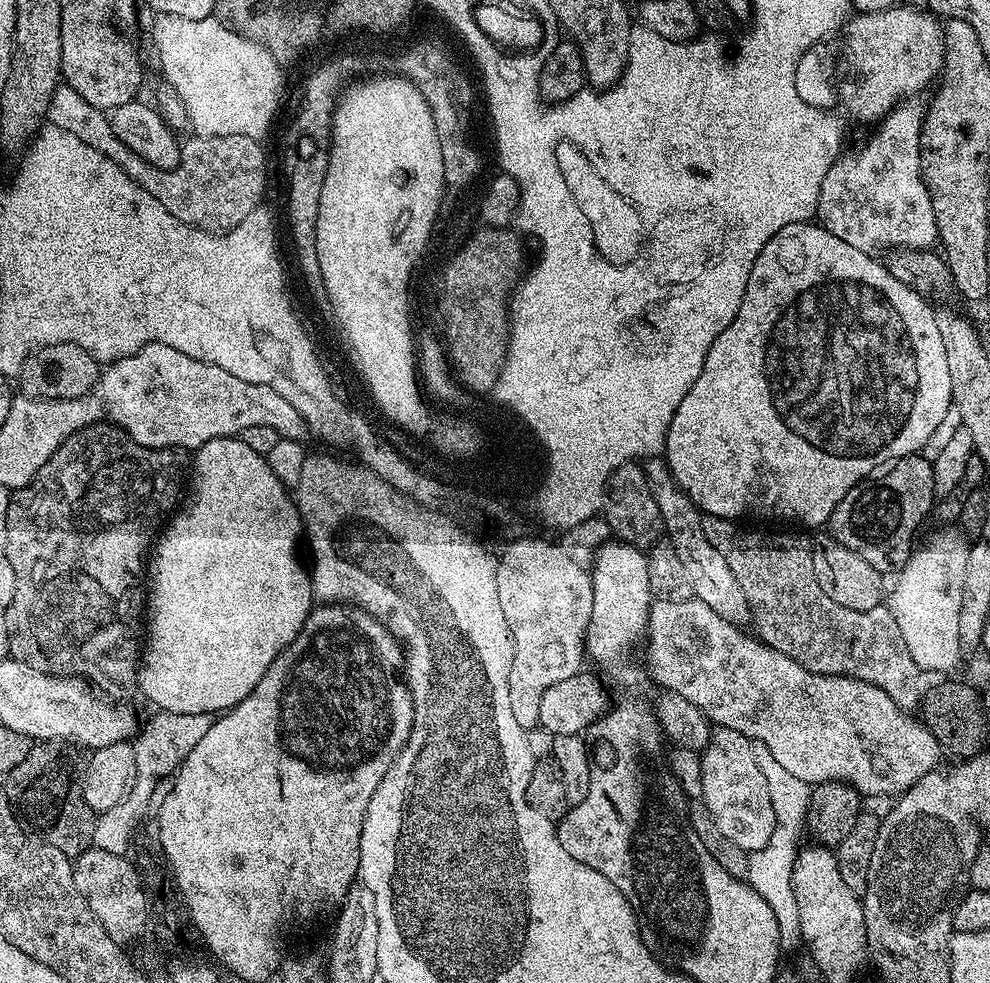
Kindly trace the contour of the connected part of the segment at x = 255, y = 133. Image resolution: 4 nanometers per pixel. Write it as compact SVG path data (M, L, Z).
M161 16L155 17L156 25L152 28L152 40L156 43L156 56L160 59L160 68L164 71L167 87L172 88L177 94L178 98L182 98L182 102L186 106L186 112L188 114L188 121L193 133L197 136L229 136L235 132L240 132L243 136L249 136L255 140L267 137L268 131L265 129L265 124L268 124L270 116L276 115L275 104L277 100L277 89L280 88L280 76L276 75L275 65L272 64L272 60L268 59L268 55L265 55L260 48L255 48L252 44L246 44L243 40L237 40L232 33L225 32L224 27L217 27L215 23L197 23L192 24L189 20L179 20L177 16Z

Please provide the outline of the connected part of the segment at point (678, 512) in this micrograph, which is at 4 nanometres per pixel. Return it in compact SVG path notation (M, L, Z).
M647 459L642 467L649 484L652 485L654 502L658 502L663 535L672 543L674 550L678 550L682 570L686 570L686 578L690 578L693 597L706 602L706 606L710 606L722 618L726 618L726 622L737 626L743 625L743 620L747 621L750 616L748 599L742 594L730 566L726 566L726 558L722 558L722 554L713 546L712 537L706 531L705 517L700 509L687 492L676 485L665 459Z

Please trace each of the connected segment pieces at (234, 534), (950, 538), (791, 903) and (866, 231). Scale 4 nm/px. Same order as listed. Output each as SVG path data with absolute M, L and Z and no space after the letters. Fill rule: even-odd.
M223 436L206 442L194 453L194 463L190 469L190 492L192 497L184 509L181 507L167 521L166 527L159 533L154 547L150 552L150 563L146 572L150 577L150 612L152 617L146 620L146 651L142 656L142 663L138 669L138 692L144 695L150 703L162 712L173 712L174 714L223 714L232 708L270 670L270 662L278 658L280 651L302 630L309 612L314 607L312 599L312 578L307 567L300 565L296 557L296 543L302 540L302 521L300 509L297 508L295 499L286 489L285 481L277 479L276 473L272 471L272 465L267 459L259 456L235 436Z
M952 526L946 528L948 529L945 532L930 537L921 548L919 545L913 551L895 577L896 585L893 588L891 585L890 595L886 600L887 608L894 614L894 622L898 622L898 630L902 630L902 638L906 638L910 658L914 658L914 662L924 674L934 671L935 668L948 672L959 666L962 655L956 633L970 540L967 535L959 536ZM932 628L944 628L944 656L940 656L940 648L928 648L928 632L932 632ZM912 636L920 636L920 648L912 648L912 644L916 644Z
M754 743L754 758L758 758L758 766L762 775L766 777L766 790L770 790L770 806L774 806L774 834L770 834L770 842L762 846L762 850L747 853L748 873L746 883L758 893L762 902L770 906L774 913L774 922L778 922L778 938L780 947L785 953L792 952L801 947L800 923L798 922L798 901L794 898L792 889L792 875L794 874L794 862L796 853L801 847L800 835L806 832L808 807L812 797L812 788L802 782L802 778L794 778L787 770L782 770L778 762L774 762L774 754L766 750L764 744Z
M902 102L893 108L879 121L877 128L880 129L861 146L860 153L845 151L836 164L830 166L826 178L822 178L815 219L820 227L842 238L842 242L850 242L854 250L880 254L883 248L932 250L937 247L934 206L920 169L920 127L925 109L912 103L916 102Z

